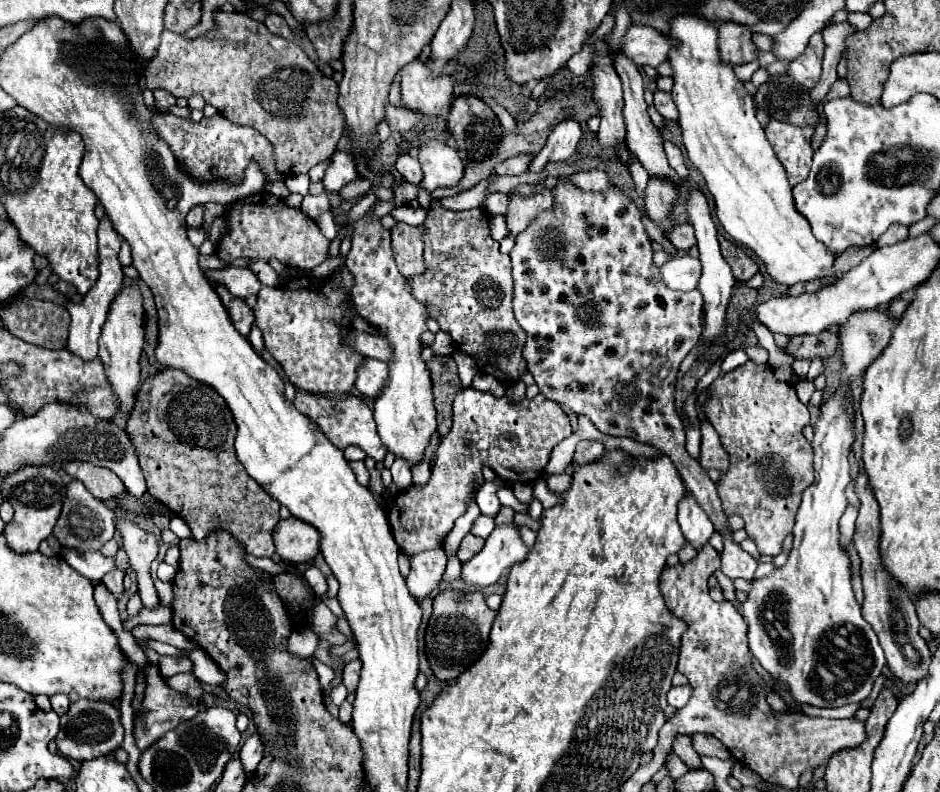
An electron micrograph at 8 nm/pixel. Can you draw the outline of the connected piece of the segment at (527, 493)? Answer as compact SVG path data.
M516 482L512 484L512 490L514 490L514 496L524 502L524 504L530 504L532 502L532 486L526 484L526 482Z

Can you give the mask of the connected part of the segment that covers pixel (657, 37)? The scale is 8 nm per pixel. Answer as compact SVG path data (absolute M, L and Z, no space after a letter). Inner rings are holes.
M632 26L624 34L624 56L632 56L638 66L658 66L670 52L670 40L648 26Z

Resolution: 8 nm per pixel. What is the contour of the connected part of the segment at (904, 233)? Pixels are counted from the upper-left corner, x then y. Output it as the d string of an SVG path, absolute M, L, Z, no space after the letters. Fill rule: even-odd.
M892 224L885 234L882 234L877 241L877 247L892 245L909 237L908 227L902 224Z

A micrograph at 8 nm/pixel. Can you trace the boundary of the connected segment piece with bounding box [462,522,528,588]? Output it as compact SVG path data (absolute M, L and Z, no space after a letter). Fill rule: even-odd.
M502 524L486 538L486 546L472 560L462 564L462 578L470 586L492 586L514 564L522 562L528 554L526 544L518 532L518 526Z

